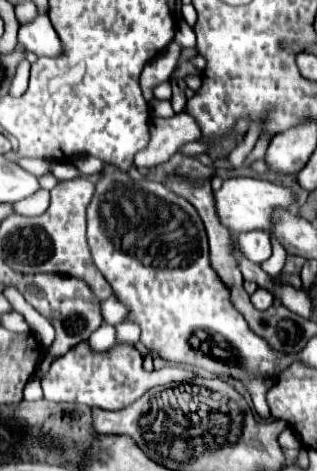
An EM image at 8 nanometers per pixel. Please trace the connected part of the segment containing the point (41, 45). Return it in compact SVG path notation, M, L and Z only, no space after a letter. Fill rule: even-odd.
M38 16L30 24L20 26L20 44L24 44L38 58L58 58L64 54L64 46L48 16Z

